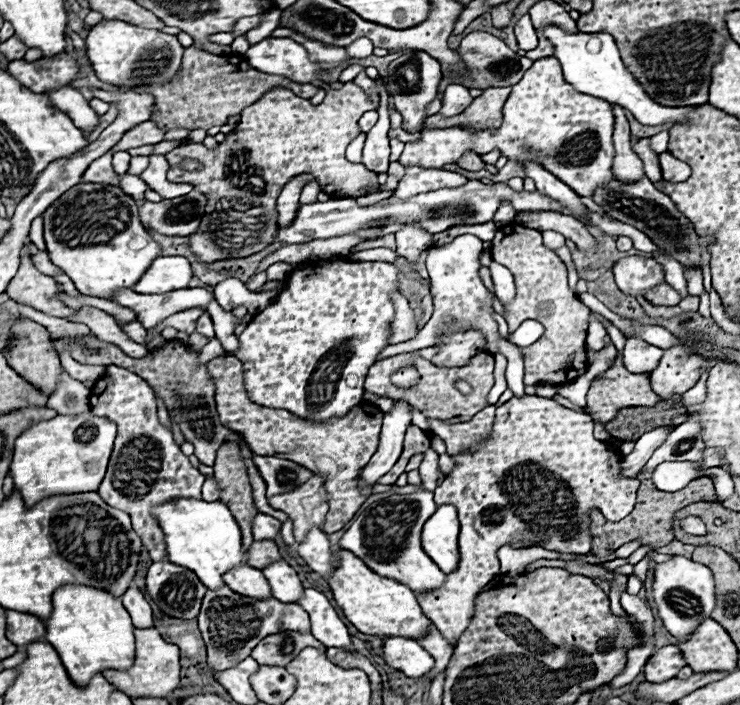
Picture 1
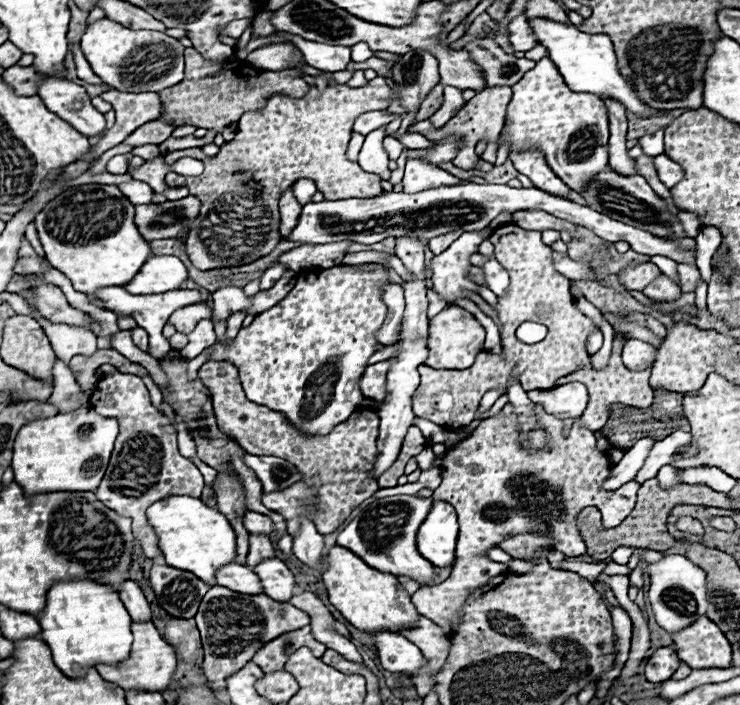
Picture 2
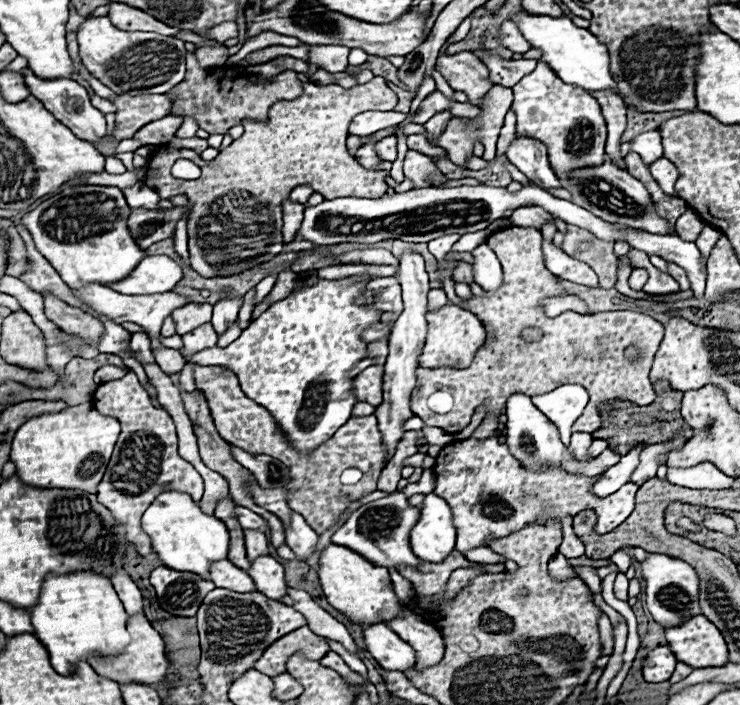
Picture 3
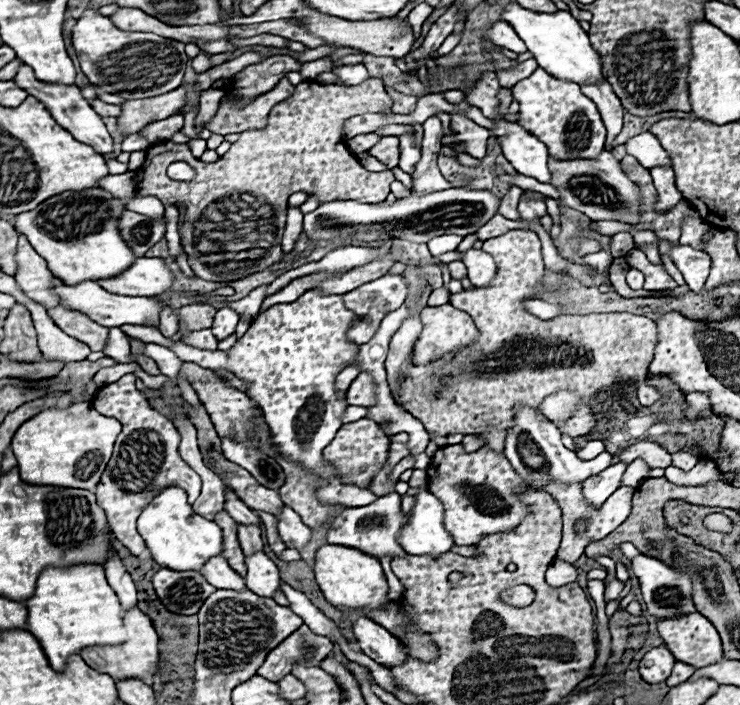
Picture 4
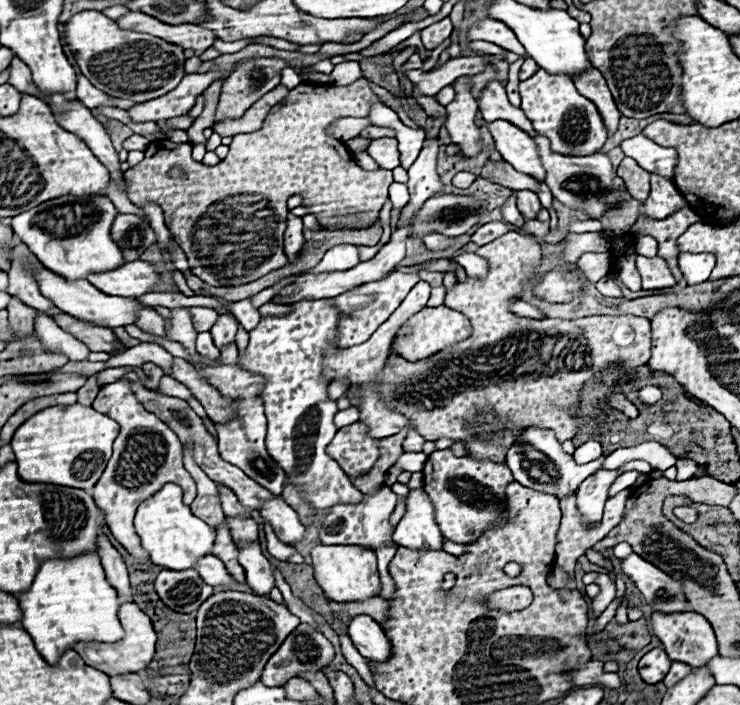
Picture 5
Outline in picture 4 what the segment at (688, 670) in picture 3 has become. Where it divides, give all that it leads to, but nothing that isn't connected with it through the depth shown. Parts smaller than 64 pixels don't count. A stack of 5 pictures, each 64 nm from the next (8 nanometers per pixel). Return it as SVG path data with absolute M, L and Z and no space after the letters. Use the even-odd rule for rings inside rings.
M676 661L666 683L669 687L677 686L678 684L686 681L695 671L696 668L693 666Z

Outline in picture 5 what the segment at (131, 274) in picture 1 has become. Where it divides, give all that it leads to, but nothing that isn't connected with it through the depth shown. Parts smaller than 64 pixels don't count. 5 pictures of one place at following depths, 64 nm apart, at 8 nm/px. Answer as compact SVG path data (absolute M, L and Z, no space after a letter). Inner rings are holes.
M62 196L14 216L12 228L46 268L64 278L86 278L86 274L114 270L124 264L120 248L110 238L110 226L116 214L108 196Z

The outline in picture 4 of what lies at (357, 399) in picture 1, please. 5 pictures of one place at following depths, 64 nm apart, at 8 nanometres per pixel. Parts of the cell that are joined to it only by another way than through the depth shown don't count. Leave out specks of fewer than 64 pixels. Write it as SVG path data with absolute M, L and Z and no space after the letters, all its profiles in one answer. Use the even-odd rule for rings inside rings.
M308 290L296 302L276 304L276 306L268 308L266 312L260 312L256 322L250 324L244 338L238 340L236 346L230 352L198 350L198 348L186 346L184 342L176 342L176 344L170 346L170 350L180 360L194 362L194 364L198 364L202 368L210 368L210 370L228 368L234 374L238 374L242 380L250 382L248 396L254 398L260 404L260 408L264 412L264 418L266 418L266 424L270 428L270 436L272 436L270 442L278 450L278 454L282 454L290 462L300 462L302 466L306 466L306 472L326 480L326 482L320 482L320 486L316 490L316 498L322 504L362 506L362 504L374 502L374 498L376 498L372 492L368 492L364 488L358 488L354 484L344 484L338 478L338 472L334 470L334 466L322 458L322 450L332 442L334 434L342 426L340 416L344 414L344 410L348 406L346 396L336 394L334 380L340 374L340 370L350 362L350 358L354 358L354 354L358 350L356 344L346 342L346 326L352 320L354 320L354 312L344 308L340 296L334 296L334 294L324 296L316 290Z

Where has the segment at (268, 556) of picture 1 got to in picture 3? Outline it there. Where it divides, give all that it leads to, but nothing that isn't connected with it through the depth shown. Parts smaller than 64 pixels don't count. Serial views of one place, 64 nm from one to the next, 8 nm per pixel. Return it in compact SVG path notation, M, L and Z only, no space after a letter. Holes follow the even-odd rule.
M244 530L244 544L250 562L258 558L258 554L268 554L268 538L260 530Z

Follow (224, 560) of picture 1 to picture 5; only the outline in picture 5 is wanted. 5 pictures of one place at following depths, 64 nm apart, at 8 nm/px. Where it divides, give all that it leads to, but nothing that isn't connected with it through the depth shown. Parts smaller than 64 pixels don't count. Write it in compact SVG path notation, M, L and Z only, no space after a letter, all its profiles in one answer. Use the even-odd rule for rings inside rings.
M164 484L158 492L140 502L134 516L134 530L140 536L144 550L148 550L152 564L170 570L192 568L200 556L212 554L216 538L216 532L196 518L190 512L190 506L182 502L182 488L176 484Z

